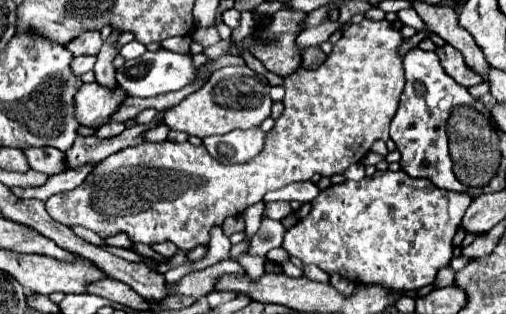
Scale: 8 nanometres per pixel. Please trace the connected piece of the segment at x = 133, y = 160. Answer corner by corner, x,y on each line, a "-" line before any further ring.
386,19
350,25
342,37
334,43
332,53
318,69
300,67
296,73
284,77
286,97
284,111
276,119
276,125
266,133
264,149
252,161
244,165
222,165
208,155
204,147
194,147
186,143
140,143
110,155
98,163
82,187
54,195
46,201
48,215
62,225
82,225
96,235
112,237
126,233
132,243
164,243
172,241
180,249
194,249
196,245
206,245
210,241
210,229
222,225
224,219
242,215
242,211
258,201
268,191
276,191
294,181
308,181
314,173
330,177
334,173
344,173
352,163
366,157
376,139
388,141
390,119
396,115
400,105
400,95
404,91
404,67
398,47
402,45
400,31
396,31

